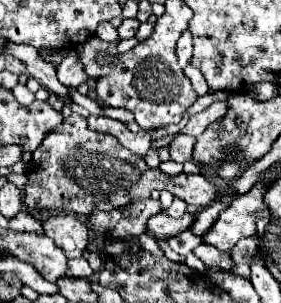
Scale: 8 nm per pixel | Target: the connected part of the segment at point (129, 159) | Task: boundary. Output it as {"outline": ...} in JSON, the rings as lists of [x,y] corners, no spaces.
{"outline":[[[72,113],[68,119],[64,119],[62,125],[58,125],[54,131],[50,131],[42,143],[32,153],[32,161],[26,167],[28,183],[24,187],[24,205],[30,209],[46,209],[46,211],[62,211],[62,213],[76,213],[76,215],[88,215],[94,209],[110,209],[110,207],[122,207],[126,203],[132,203],[136,199],[150,197],[150,191],[154,189],[168,189],[174,197],[184,199],[190,205],[210,205],[218,197],[218,187],[210,183],[204,175],[194,173],[180,173],[180,175],[166,175],[160,169],[150,169],[144,161],[144,157],[128,151],[118,143],[116,137],[108,133],[96,133],[90,131],[86,125],[86,119],[78,113]]]}

